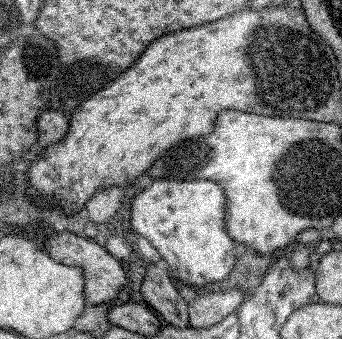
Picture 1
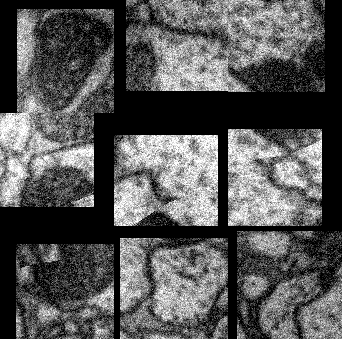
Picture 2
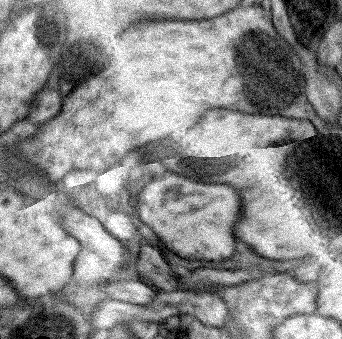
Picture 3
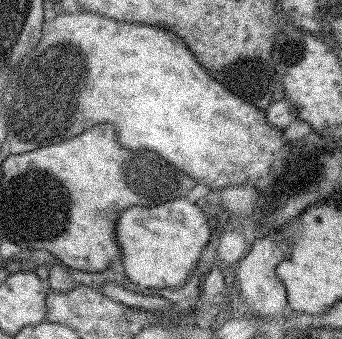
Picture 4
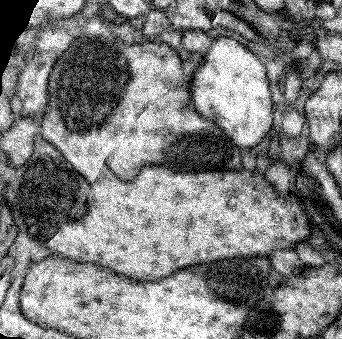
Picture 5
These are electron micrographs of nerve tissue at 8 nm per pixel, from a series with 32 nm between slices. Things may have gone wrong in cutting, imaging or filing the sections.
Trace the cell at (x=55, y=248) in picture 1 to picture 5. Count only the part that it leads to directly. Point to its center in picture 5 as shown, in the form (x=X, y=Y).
(x=339, y=93)

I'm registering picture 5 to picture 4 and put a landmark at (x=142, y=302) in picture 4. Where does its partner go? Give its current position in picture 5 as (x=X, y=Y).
(x=238, y=23)

